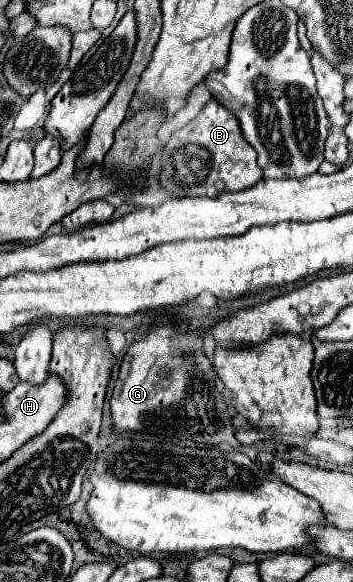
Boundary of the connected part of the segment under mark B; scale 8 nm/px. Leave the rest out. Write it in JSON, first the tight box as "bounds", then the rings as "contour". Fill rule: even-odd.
{"bounds":[160,99,262,197],"contour":[[[210,99],[210,103],[198,113],[198,117],[192,119],[186,127],[174,131],[170,141],[164,145],[160,183],[164,189],[172,191],[174,197],[218,197],[226,191],[248,189],[258,181],[262,181],[262,169],[256,163],[256,151],[252,149],[252,145],[248,145],[248,141],[244,141],[236,115],[224,109],[216,99]]]}

